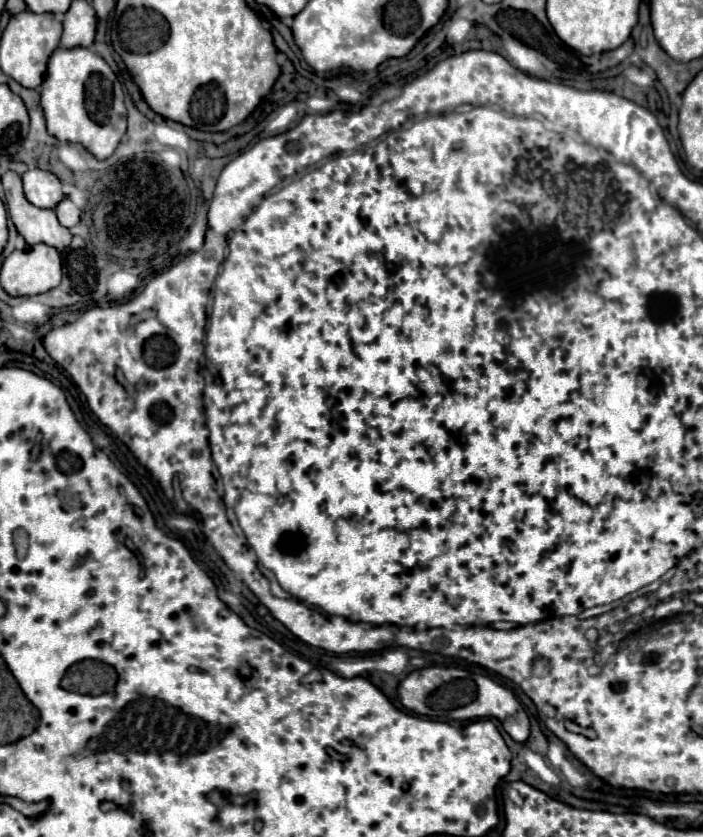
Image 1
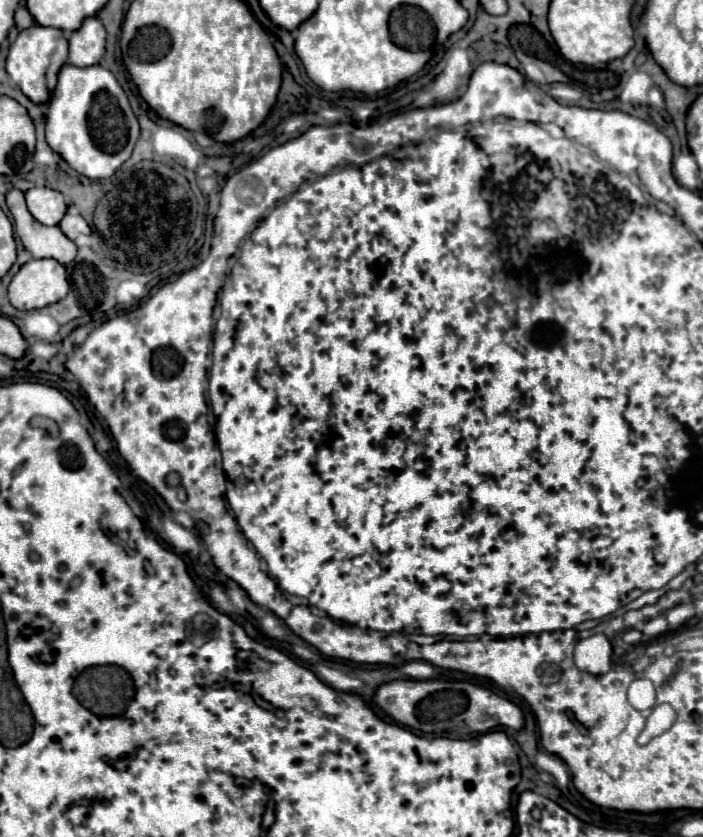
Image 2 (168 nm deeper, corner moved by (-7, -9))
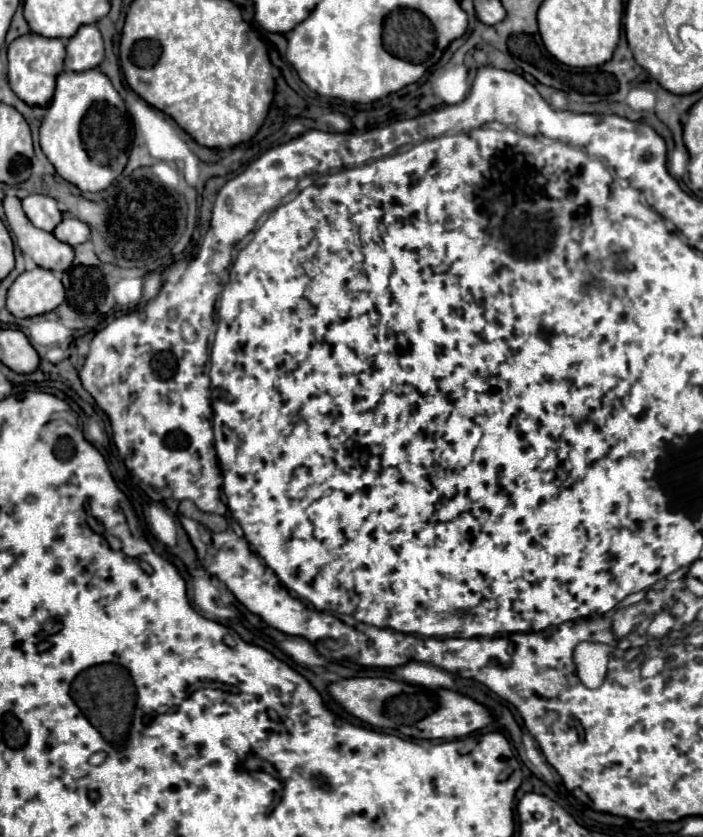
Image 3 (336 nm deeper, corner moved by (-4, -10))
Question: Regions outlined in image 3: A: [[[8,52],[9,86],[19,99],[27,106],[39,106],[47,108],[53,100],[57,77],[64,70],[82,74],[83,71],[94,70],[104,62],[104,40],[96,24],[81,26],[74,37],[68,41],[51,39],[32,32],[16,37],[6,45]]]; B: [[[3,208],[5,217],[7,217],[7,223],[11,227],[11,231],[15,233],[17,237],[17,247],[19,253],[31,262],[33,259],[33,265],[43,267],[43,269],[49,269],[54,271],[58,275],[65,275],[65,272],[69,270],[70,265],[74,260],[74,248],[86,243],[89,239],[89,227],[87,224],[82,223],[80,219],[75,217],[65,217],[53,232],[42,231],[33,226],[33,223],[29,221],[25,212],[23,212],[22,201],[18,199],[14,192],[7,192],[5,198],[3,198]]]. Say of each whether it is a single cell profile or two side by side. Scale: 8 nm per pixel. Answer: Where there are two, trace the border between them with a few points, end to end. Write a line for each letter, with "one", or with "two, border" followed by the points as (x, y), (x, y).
A: two, border (65, 41), (65, 55), (64, 69)
B: two, border (53, 232), (62, 242), (74, 247)

